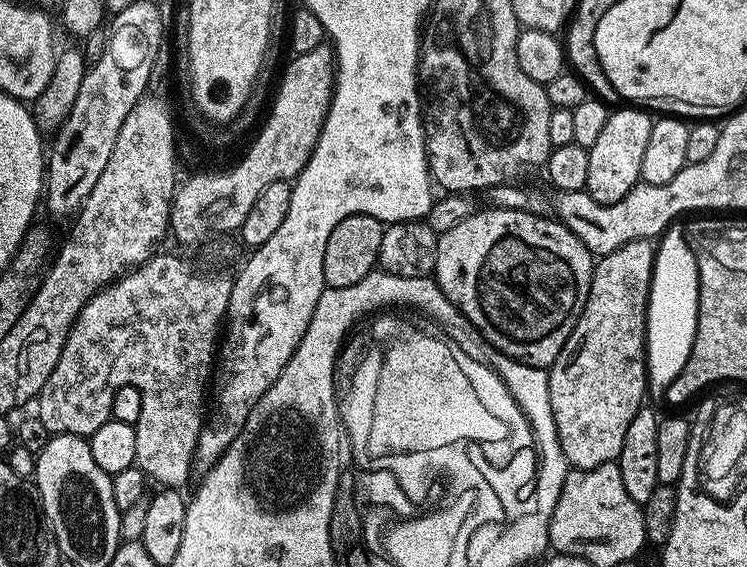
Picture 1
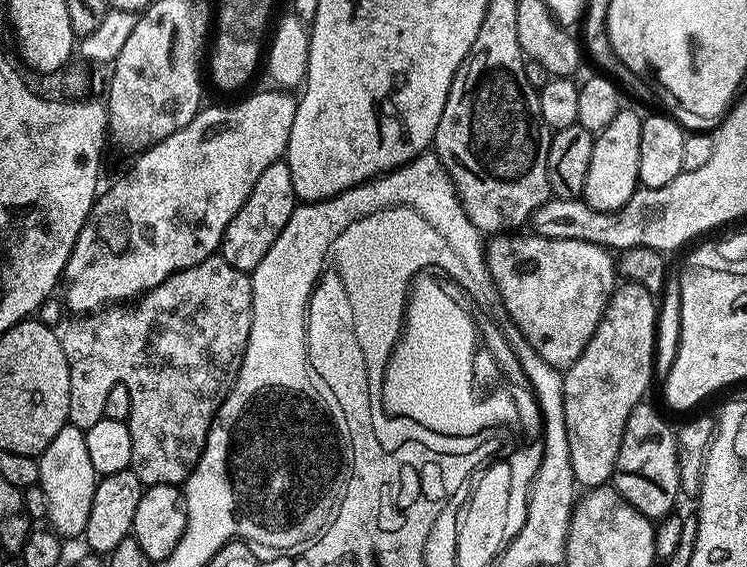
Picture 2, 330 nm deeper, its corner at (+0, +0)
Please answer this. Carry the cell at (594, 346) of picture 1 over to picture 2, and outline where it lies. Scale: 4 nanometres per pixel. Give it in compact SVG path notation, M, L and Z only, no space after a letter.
M621 283L609 296L590 342L580 357L563 373L564 425L568 435L567 466L572 469L575 483L581 489L603 488L611 481L632 407L645 399L644 391L648 383L654 380L658 304L652 299L653 293L648 292L641 283Z

